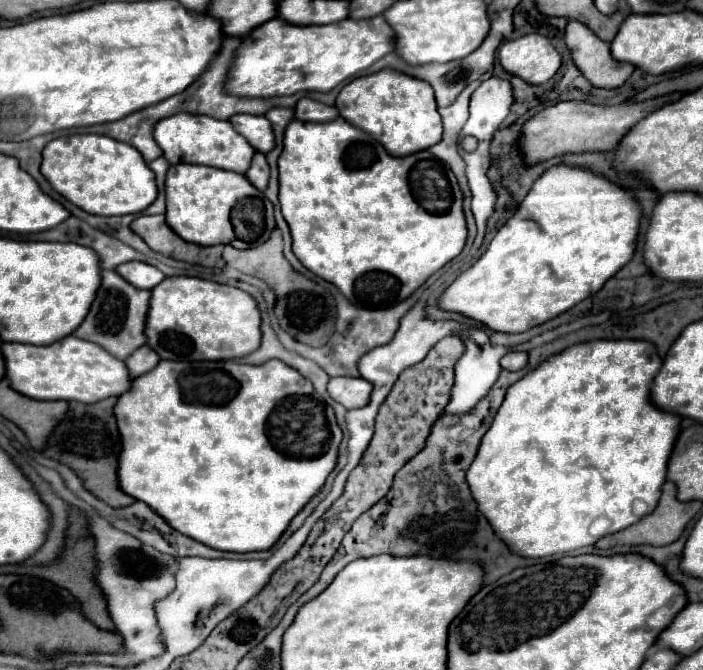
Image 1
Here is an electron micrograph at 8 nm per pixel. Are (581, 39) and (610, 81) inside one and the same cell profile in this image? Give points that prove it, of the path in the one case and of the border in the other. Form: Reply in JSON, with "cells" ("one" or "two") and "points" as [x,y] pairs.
{"cells":"one","points":[[592,61]]}

